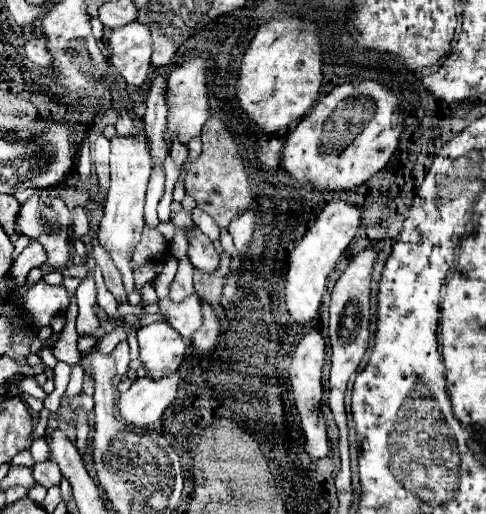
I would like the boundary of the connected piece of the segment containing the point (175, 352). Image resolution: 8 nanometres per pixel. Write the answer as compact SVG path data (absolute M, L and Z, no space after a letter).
M168 322L142 326L138 330L138 344L142 364L154 380L178 370L186 356L186 344L180 332L176 332Z

